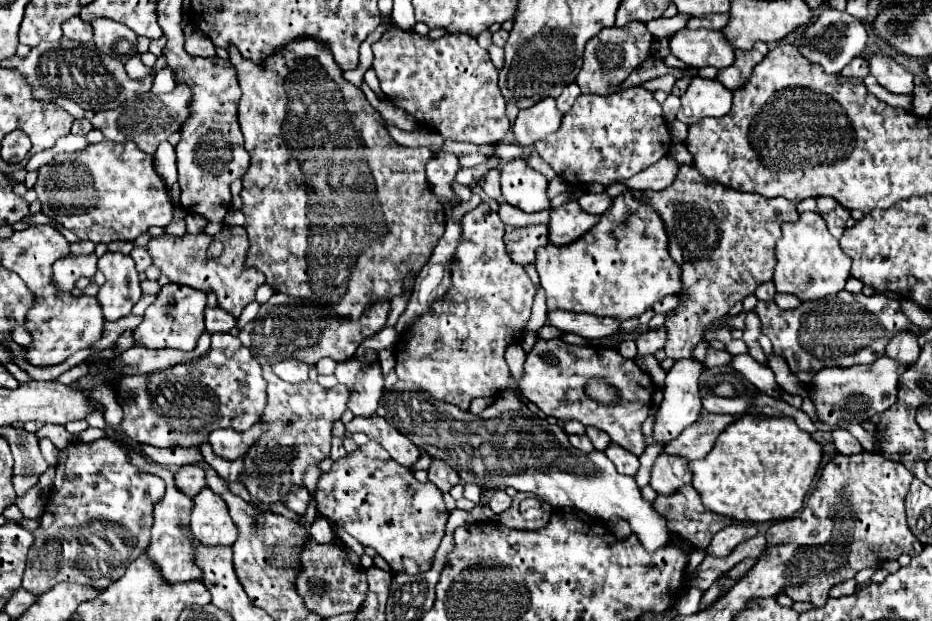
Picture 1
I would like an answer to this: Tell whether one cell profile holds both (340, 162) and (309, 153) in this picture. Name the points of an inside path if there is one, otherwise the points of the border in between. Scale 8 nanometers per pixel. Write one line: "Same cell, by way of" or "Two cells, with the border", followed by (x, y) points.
Same cell, by way of (325, 154)

